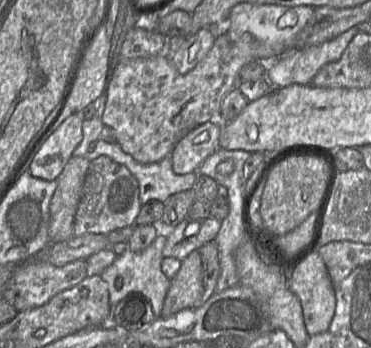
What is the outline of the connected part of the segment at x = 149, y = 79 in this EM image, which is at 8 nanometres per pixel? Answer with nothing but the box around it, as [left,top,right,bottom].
[102,18,338,164]

